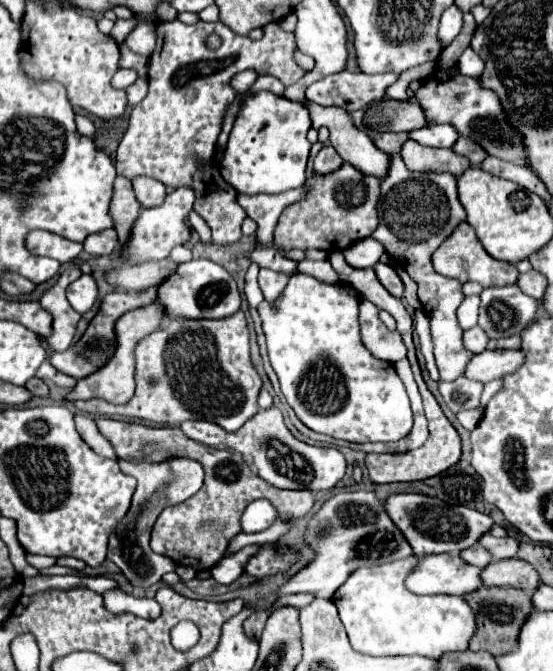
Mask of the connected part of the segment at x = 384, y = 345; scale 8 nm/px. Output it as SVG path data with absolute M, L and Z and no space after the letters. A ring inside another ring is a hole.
M362 299L359 304L359 322L362 326L362 340L376 358L398 362L406 358L406 346L398 332L390 332L378 318L378 308L370 301Z

